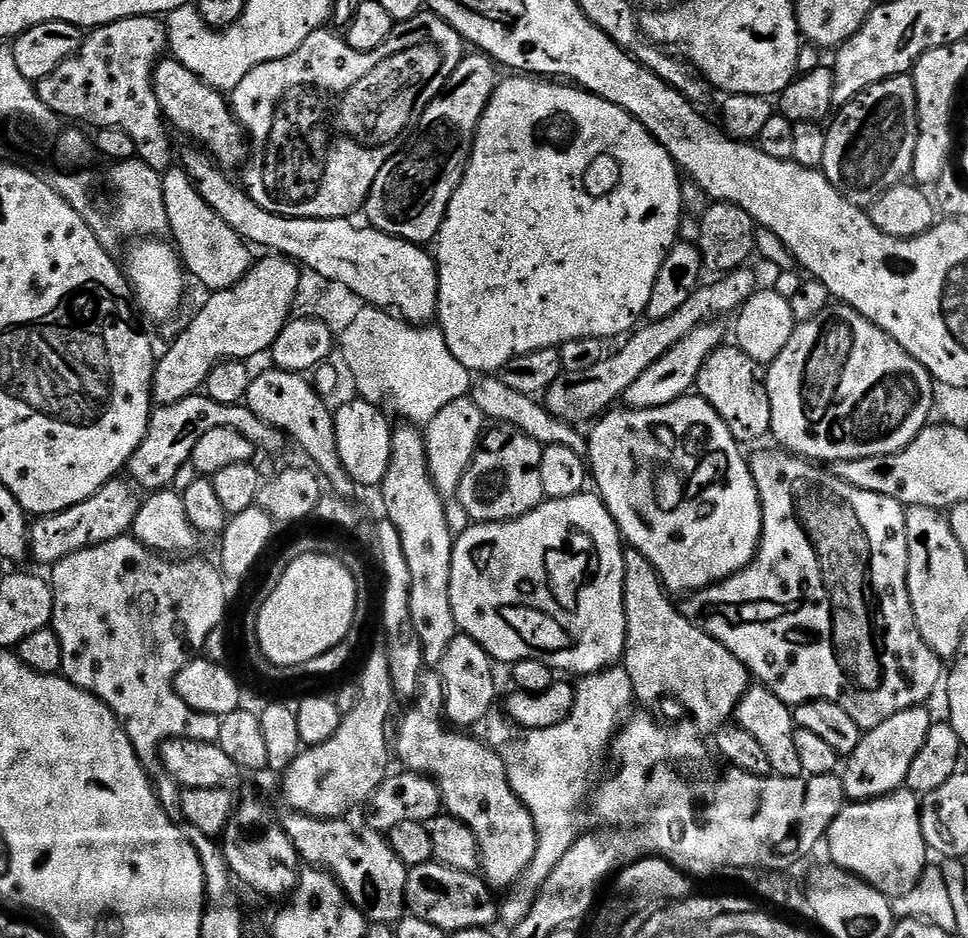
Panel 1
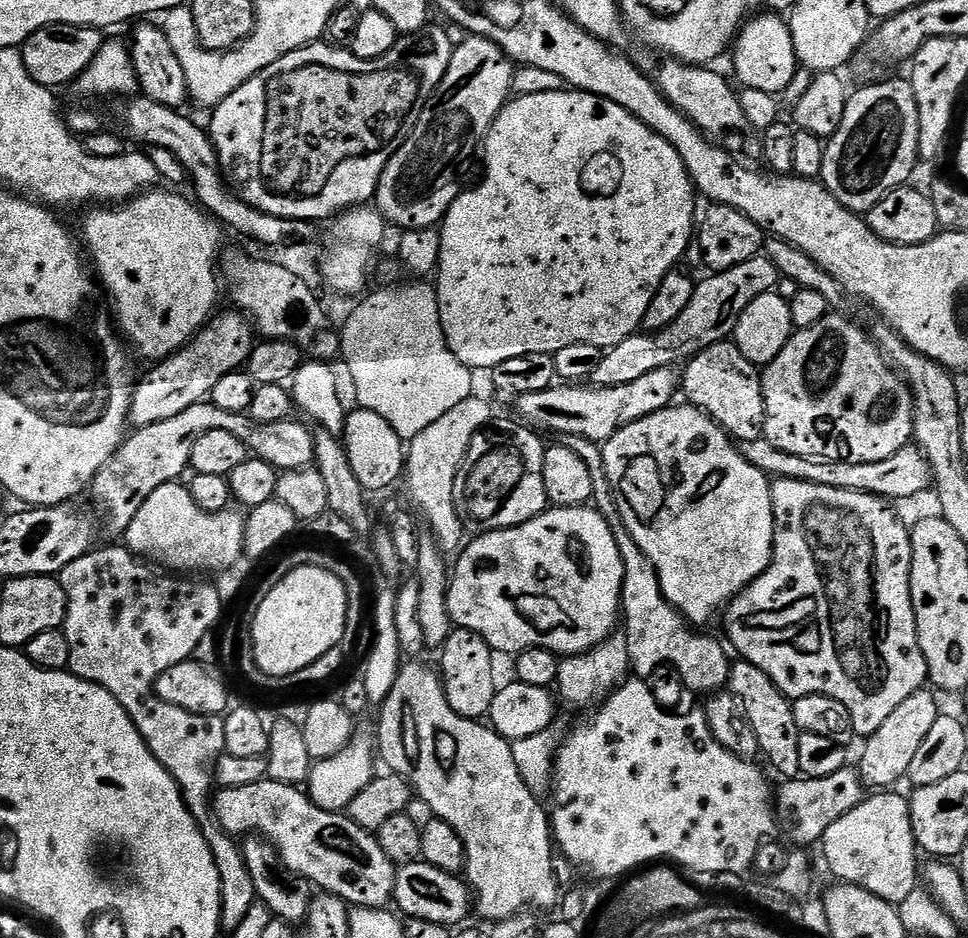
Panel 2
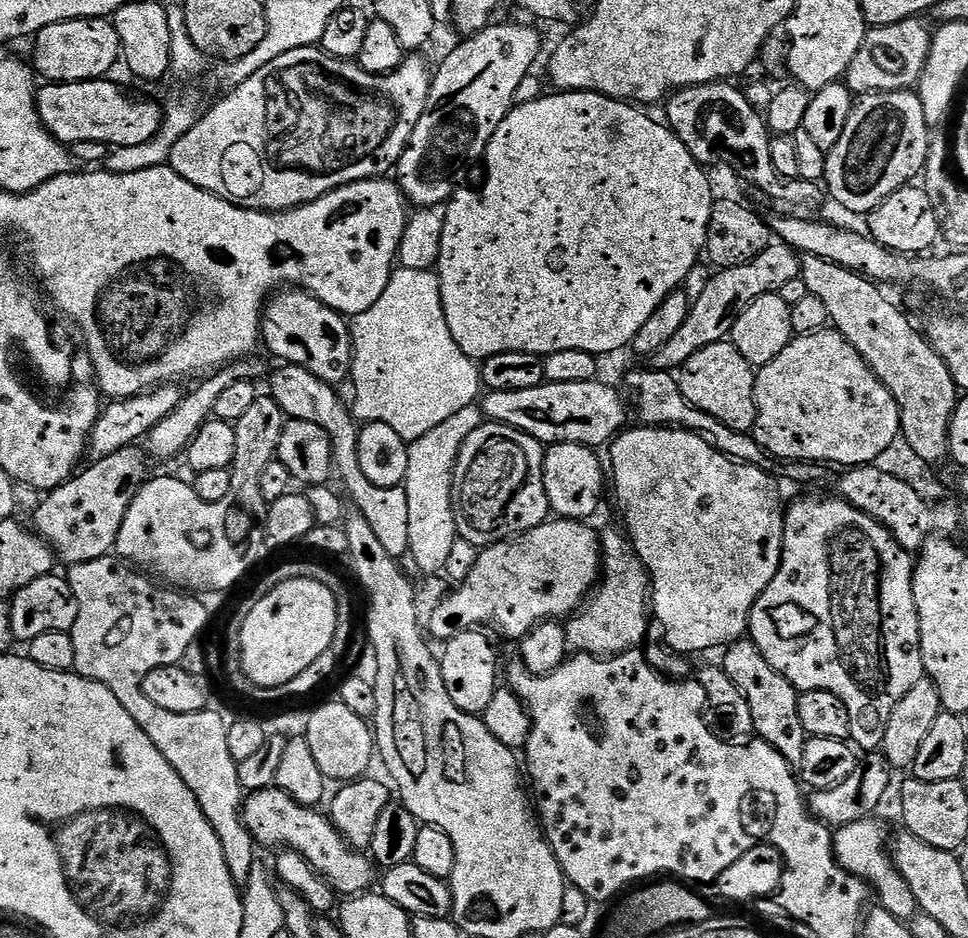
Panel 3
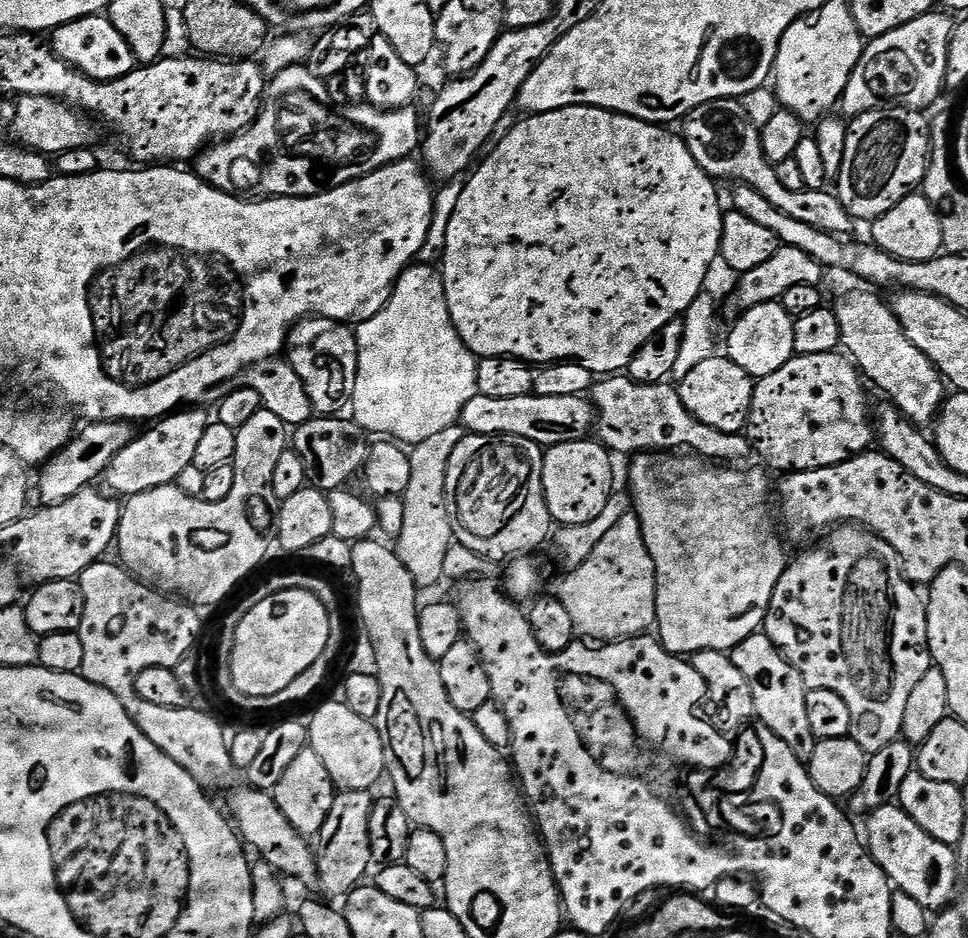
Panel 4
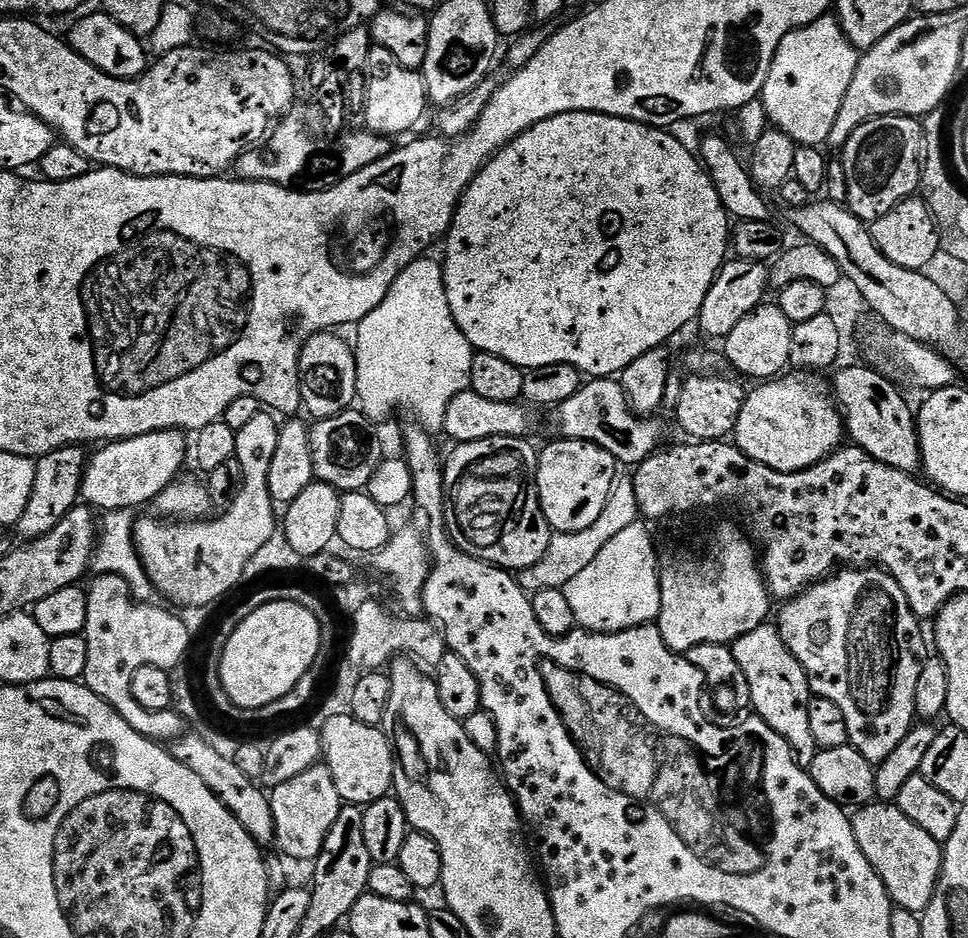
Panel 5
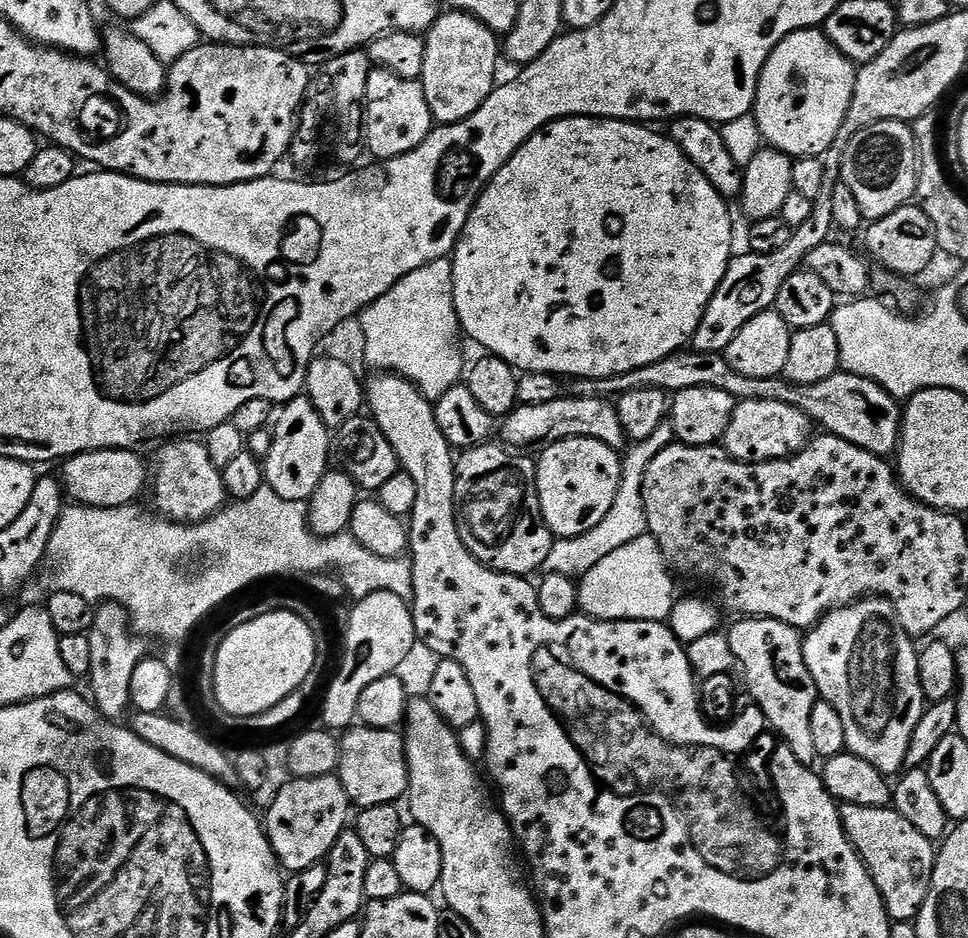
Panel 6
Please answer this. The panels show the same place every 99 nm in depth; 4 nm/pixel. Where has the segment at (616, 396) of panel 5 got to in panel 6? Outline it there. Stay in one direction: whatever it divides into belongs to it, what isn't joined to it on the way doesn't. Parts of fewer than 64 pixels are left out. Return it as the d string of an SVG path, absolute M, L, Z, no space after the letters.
M561 394L554 402L542 402L542 406L520 404L509 416L503 417L501 424L504 425L501 428L499 425L499 439L513 450L539 449L570 438L594 438L617 450L623 449L626 444L624 427L616 413L616 405L611 399L602 396Z

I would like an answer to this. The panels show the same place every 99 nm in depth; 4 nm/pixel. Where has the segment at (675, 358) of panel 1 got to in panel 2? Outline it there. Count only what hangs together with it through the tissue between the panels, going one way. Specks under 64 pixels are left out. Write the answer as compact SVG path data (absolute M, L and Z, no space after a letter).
M671 367L654 370L635 382L626 382L626 386L553 386L538 394L515 397L514 404L515 415L537 433L557 432L556 436L560 438L577 435L578 438L603 442L612 437L618 428L669 407L675 396L678 396L678 372Z

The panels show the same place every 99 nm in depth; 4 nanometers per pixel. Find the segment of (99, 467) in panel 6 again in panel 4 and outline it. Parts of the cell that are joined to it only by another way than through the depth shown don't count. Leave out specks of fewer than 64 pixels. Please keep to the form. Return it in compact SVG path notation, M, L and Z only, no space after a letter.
M202 406L179 409L155 421L145 433L139 433L111 460L105 475L111 493L127 498L137 496L146 490L175 483L186 466L192 464L195 449L202 439L203 431L210 423L210 417Z

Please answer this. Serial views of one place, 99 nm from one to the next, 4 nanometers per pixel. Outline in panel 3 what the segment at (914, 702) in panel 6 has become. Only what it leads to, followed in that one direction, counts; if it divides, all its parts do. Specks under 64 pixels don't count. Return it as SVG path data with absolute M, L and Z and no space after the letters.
M831 499L796 500L787 505L781 566L754 602L747 635L762 650L762 658L793 684L797 693L826 690L842 698L850 714L851 743L872 754L883 745L894 706L926 676L912 593L914 560L877 520L845 500Z

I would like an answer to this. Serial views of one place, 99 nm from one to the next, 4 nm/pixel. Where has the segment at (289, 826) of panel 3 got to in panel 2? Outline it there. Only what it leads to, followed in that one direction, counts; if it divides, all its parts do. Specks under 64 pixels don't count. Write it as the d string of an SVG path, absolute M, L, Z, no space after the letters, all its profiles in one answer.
M267 779L254 782L254 786L220 788L215 793L212 809L222 830L237 838L255 834L267 840L275 846L286 868L345 904L388 908L393 903L398 868L386 858L375 835L355 824L343 811L320 809L309 793L297 785Z

